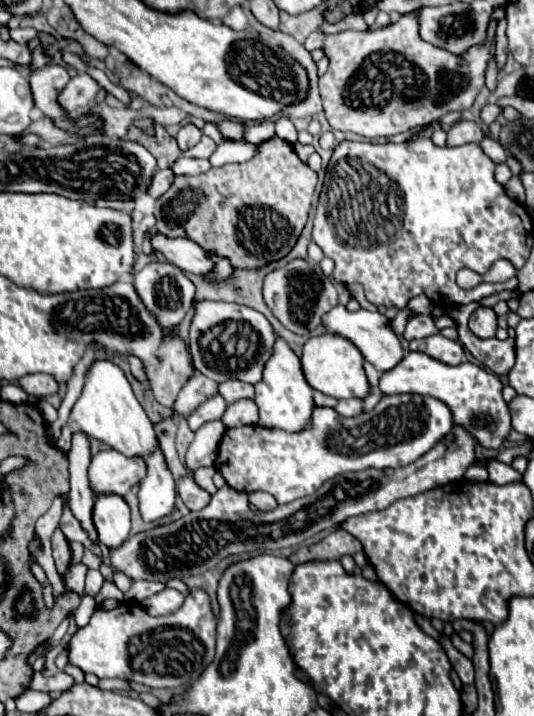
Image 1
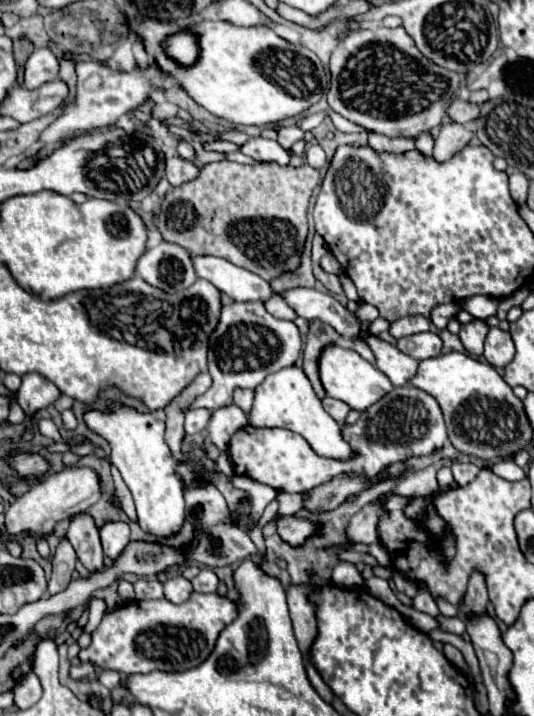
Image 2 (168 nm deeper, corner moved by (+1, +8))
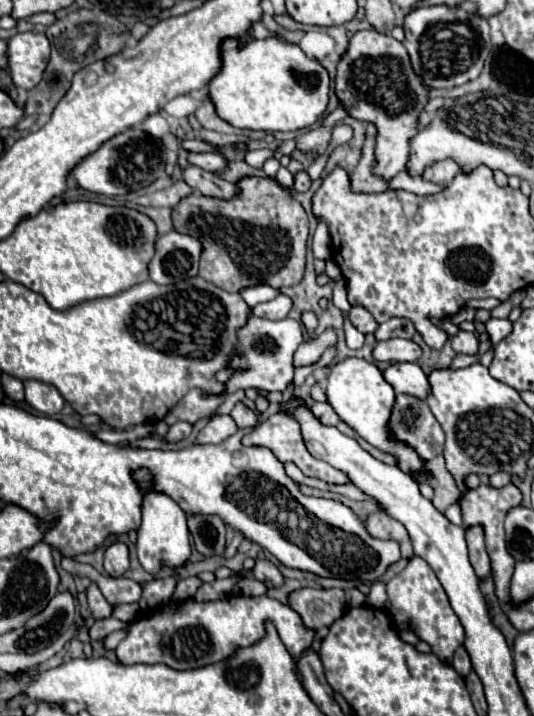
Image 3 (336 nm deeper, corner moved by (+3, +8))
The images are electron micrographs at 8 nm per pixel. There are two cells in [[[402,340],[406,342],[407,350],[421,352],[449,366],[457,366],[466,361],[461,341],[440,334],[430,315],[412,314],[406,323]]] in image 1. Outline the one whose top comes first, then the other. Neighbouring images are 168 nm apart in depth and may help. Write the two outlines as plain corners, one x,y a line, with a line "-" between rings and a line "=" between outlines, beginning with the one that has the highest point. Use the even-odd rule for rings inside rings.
412,314
409,321
406,323
402,340
408,344
411,340
420,340
420,338
426,338
426,336
432,336
438,333
440,333
440,330
436,328
432,316
=
438,333
420,340
411,340
407,344
407,350
411,352
421,352
421,354
432,357
433,360
439,360
449,366
457,366
465,362
465,349
461,341
454,341

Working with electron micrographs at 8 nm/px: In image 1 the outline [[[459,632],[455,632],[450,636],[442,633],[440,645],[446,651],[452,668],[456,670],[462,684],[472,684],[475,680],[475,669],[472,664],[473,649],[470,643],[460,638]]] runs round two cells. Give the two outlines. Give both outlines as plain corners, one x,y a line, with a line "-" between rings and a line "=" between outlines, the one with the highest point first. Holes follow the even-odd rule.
455,632
450,636
449,640
452,641
454,648
458,650
461,654
464,654
468,659
472,659
473,649
470,643
465,642
460,638
459,632
=
443,633
441,636
442,638
440,638
439,643
446,651
449,662
452,665
452,668
458,673
462,684
472,684
475,680
475,669
471,659
468,659
464,654
461,654
456,650
448,636
445,636

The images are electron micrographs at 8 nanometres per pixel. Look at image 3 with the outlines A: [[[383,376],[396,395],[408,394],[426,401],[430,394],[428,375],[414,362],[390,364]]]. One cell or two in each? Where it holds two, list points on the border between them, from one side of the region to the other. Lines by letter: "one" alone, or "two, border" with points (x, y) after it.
A: one

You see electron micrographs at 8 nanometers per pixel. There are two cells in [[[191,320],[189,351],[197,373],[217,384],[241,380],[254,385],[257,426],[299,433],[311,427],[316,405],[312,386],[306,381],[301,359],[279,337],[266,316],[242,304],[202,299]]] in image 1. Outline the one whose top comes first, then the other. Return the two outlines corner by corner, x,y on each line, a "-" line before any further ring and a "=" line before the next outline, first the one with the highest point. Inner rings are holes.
208,299
197,301
195,310
189,331
189,351
195,371
217,384
227,380
259,384
264,366
271,359
279,339
266,316
250,306
=
279,337
276,340
271,359
264,366
263,378
254,385
257,406
257,426
299,433
311,427
312,414
316,405
312,386
306,381
301,359
293,352
287,341

